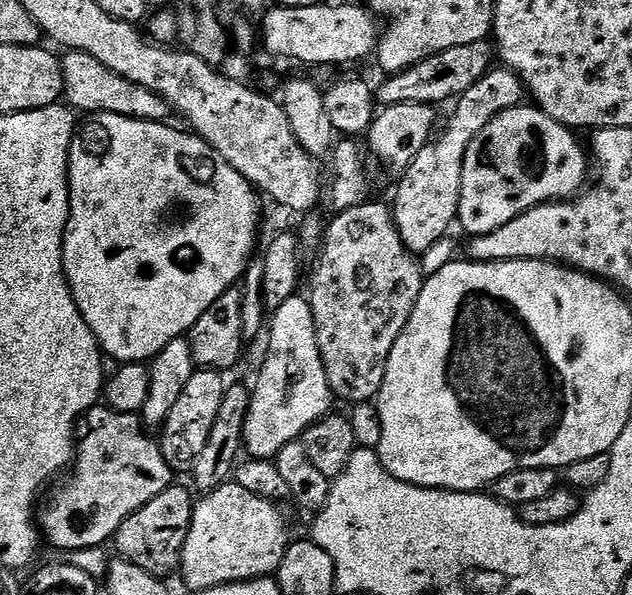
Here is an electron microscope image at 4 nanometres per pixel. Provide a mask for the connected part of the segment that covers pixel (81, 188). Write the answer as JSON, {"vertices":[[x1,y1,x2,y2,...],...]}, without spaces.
{"vertices":[[96,113,88,116,71,140,71,162,67,164,67,182,71,188,71,214,67,220,67,230,63,236,63,270,71,288,73,299,93,335,99,341,99,348,106,356,121,363,128,361,150,362,162,349,169,347,173,339,190,334,192,327,217,303,222,293,226,293,247,272,255,249,255,232,259,229,260,194,250,181,246,181,209,143,190,132,182,133,171,123,162,121,138,121,112,113]]}

